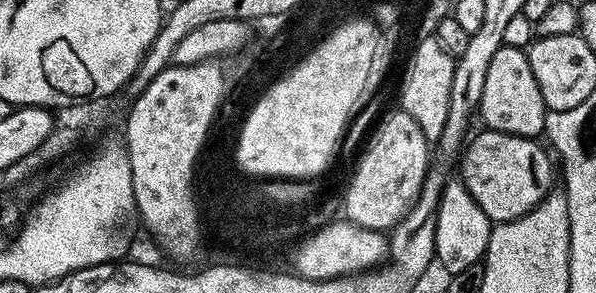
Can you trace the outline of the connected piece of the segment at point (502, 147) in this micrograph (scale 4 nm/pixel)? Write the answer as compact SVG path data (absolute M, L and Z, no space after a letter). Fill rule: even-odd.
M482 129L474 140L473 138L469 140L460 155L460 164L462 163L460 181L466 186L467 193L474 198L476 205L480 205L483 213L490 218L491 224L511 223L513 219L524 217L534 210L545 196L551 194L553 187L550 186L554 183L554 175L556 179L556 167L547 148L543 147L534 139L521 139L518 136L504 135L489 129Z

